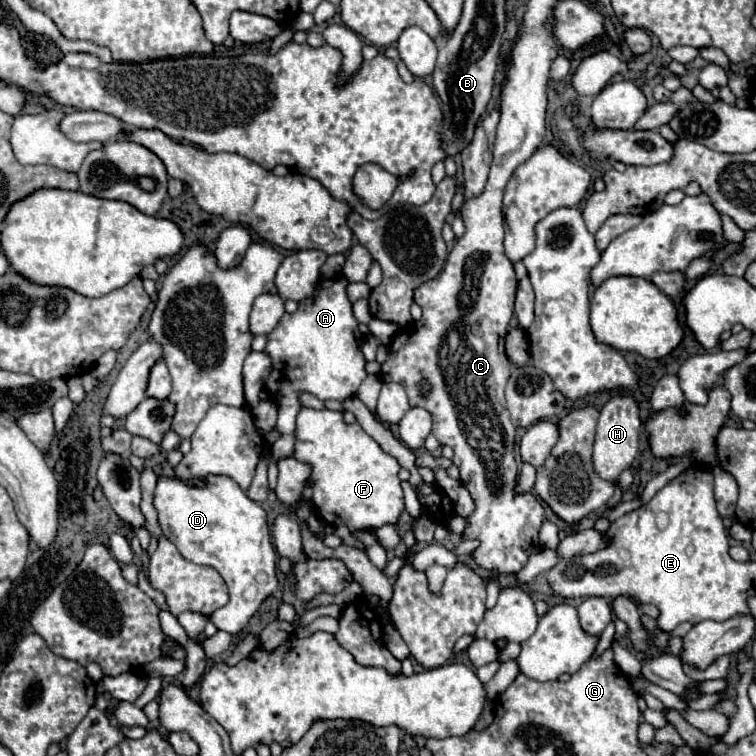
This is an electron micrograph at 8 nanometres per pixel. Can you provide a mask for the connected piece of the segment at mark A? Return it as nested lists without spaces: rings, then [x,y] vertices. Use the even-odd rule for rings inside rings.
[[[343,276],[321,280],[313,296],[299,302],[299,310],[295,314],[285,314],[279,326],[269,334],[265,352],[273,360],[273,372],[267,378],[265,388],[277,400],[279,420],[275,428],[283,434],[271,448],[275,460],[293,456],[295,416],[301,408],[297,402],[299,390],[311,392],[319,400],[347,400],[357,394],[359,384],[367,376],[367,360],[361,352],[361,340],[357,340],[355,336],[359,328],[351,312],[351,302],[347,298],[345,286],[347,278]]]

